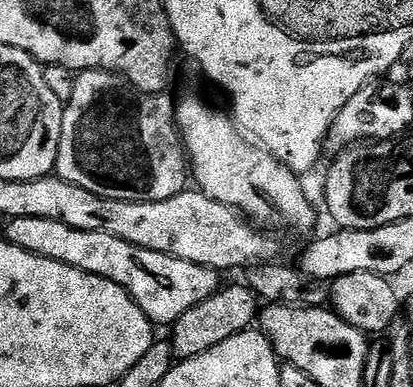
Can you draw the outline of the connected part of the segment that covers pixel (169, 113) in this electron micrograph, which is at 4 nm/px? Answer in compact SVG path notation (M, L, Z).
M83 71L74 80L74 88L72 89L72 101L68 101L64 105L62 112L62 132L60 133L60 145L58 146L58 162L56 164L57 178L68 181L69 183L75 183L80 189L88 189L88 193L96 193L96 197L104 197L105 199L111 199L112 201L132 201L133 203L155 203L156 201L168 201L168 197L176 197L182 191L187 190L188 187L188 156L186 154L186 148L182 146L182 136L178 133L178 124L176 122L176 103L172 98L169 99L169 94L163 93L160 95L144 95L140 91L135 91L129 83L126 82L123 76L112 71Z

